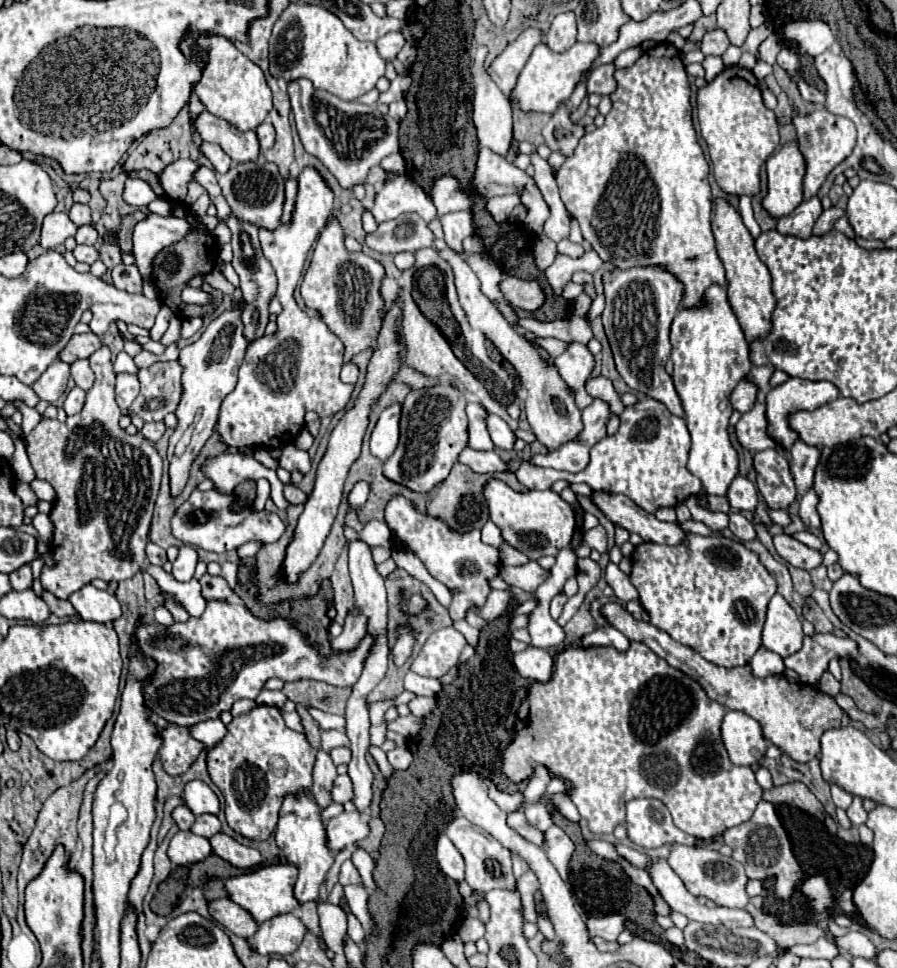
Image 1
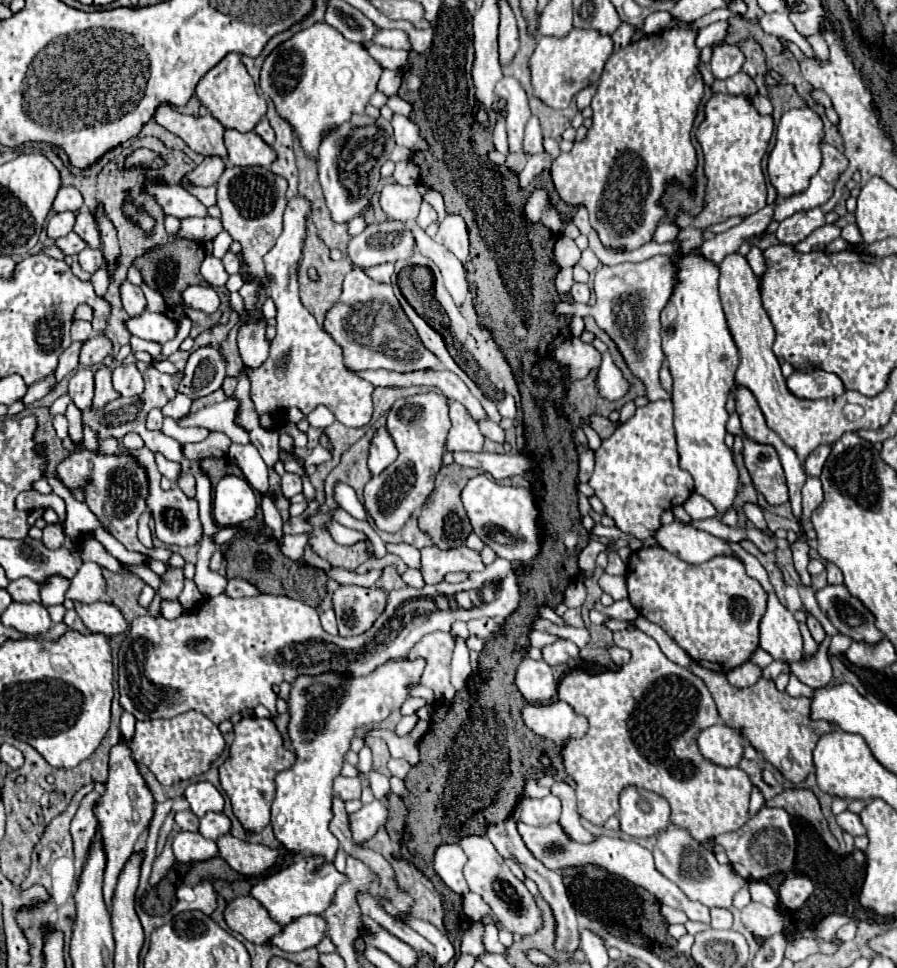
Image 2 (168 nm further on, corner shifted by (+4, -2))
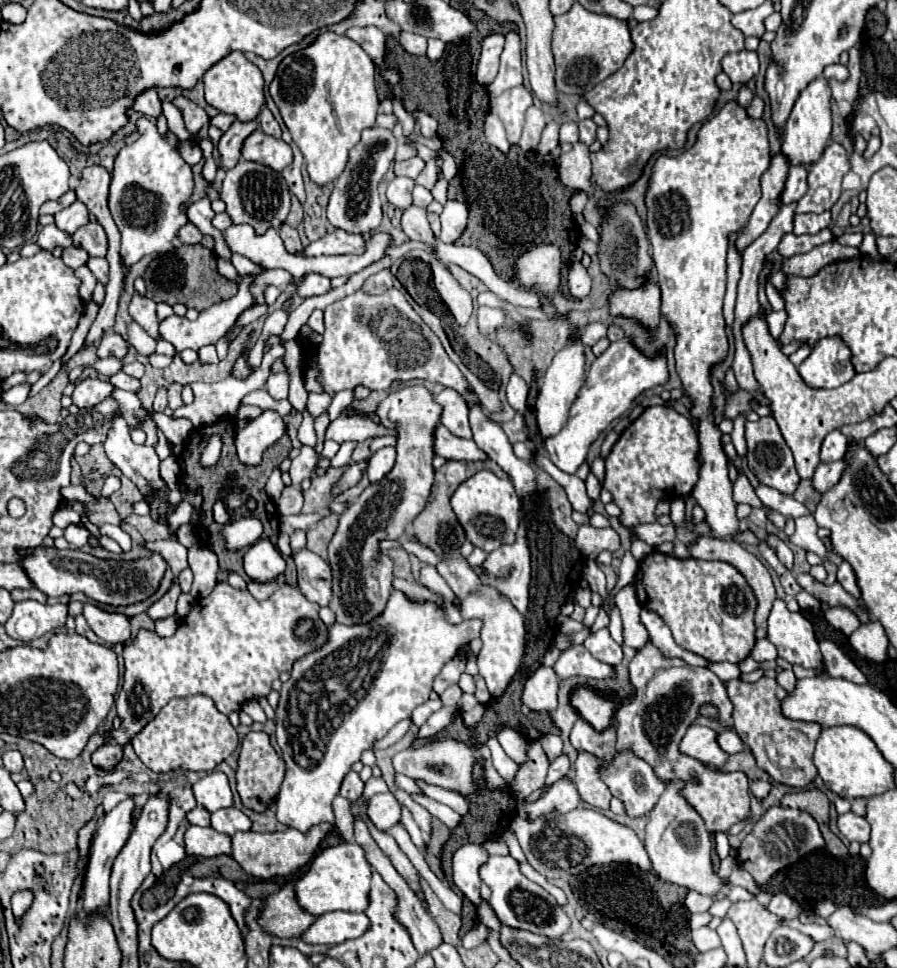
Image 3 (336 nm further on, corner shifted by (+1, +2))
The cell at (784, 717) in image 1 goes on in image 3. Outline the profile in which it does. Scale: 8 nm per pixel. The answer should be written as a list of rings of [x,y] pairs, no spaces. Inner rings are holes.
[[[759,678],[753,684],[729,680],[727,692],[735,706],[733,728],[743,740],[743,744],[753,752],[757,766],[779,784],[793,788],[805,788],[807,784],[811,784],[817,776],[817,768],[813,764],[813,750],[821,734],[821,726],[811,722],[795,722],[781,716],[779,706],[787,692],[775,682],[775,678]]]

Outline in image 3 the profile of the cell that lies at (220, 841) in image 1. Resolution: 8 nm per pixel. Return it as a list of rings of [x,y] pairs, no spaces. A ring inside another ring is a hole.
[[[333,824],[313,826],[309,834],[301,834],[299,830],[287,828],[285,832],[237,832],[233,836],[233,858],[241,864],[241,868],[261,880],[269,880],[273,876],[289,876],[301,870],[305,864],[311,862],[315,850],[325,840],[327,834],[339,836]]]

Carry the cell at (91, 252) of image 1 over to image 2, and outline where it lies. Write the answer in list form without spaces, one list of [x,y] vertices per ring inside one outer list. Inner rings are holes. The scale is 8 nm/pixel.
[[[84,248],[78,254],[78,262],[80,262],[82,270],[92,274],[92,272],[96,272],[104,264],[104,258],[102,258],[102,252],[98,248]]]

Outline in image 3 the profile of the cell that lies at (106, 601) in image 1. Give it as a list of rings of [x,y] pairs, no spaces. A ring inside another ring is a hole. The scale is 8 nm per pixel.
[[[85,604],[83,616],[89,628],[105,642],[105,644],[125,644],[131,638],[129,618],[117,612],[105,612],[93,604]]]

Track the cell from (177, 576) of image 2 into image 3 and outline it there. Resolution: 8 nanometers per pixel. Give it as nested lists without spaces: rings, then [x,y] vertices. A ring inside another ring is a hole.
[[[175,580],[175,584],[171,586],[171,590],[169,590],[159,602],[155,602],[155,604],[147,610],[147,616],[149,616],[151,620],[163,620],[163,618],[173,616],[179,594],[181,594],[181,588],[179,588],[179,584],[177,584],[177,580]]]

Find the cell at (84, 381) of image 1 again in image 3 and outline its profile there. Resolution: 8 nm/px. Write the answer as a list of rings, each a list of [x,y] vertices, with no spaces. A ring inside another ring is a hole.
[[[85,378],[75,386],[73,392],[73,404],[79,408],[93,408],[97,406],[101,400],[105,400],[107,396],[111,396],[115,390],[115,386],[111,382],[101,382],[101,380],[93,380],[93,378]]]

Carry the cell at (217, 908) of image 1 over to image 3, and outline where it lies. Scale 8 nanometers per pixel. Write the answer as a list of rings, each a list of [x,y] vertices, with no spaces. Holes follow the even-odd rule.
[[[287,884],[277,894],[265,898],[265,910],[261,916],[261,926],[279,938],[301,936],[317,916],[301,910],[295,896],[295,886]]]

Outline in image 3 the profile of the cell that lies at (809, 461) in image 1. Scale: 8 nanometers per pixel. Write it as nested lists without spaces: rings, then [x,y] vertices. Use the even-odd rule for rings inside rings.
[[[833,430],[825,436],[823,440],[823,446],[821,446],[821,462],[833,462],[833,460],[839,460],[845,450],[847,450],[847,438],[839,432],[839,430]]]

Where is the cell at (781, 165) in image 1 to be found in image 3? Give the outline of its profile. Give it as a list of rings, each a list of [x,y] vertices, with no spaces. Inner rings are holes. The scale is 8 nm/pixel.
[[[819,76],[813,82],[809,82],[809,86],[801,90],[801,94],[797,96],[789,120],[785,124],[781,150],[791,164],[813,164],[817,162],[817,158],[821,158],[829,138],[831,138],[831,86],[823,76]]]

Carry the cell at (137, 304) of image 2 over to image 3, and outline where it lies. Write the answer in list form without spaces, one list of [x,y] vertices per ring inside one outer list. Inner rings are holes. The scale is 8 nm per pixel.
[[[135,294],[131,304],[129,304],[129,314],[149,336],[153,336],[155,340],[161,338],[159,336],[159,320],[155,314],[155,302],[153,300]]]

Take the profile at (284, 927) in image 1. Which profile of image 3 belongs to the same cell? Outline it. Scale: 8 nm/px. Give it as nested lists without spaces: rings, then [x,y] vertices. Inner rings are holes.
[[[329,912],[319,916],[309,930],[301,936],[307,944],[341,944],[351,938],[359,938],[369,930],[367,914],[357,912]]]

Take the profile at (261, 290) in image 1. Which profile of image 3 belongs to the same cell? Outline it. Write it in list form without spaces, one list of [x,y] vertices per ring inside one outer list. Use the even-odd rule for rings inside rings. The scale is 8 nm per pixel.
[[[271,410],[263,412],[257,420],[247,424],[245,430],[237,434],[235,446],[237,446],[239,460],[251,466],[259,464],[263,450],[269,448],[275,440],[279,440],[283,432],[285,432],[283,418]]]

